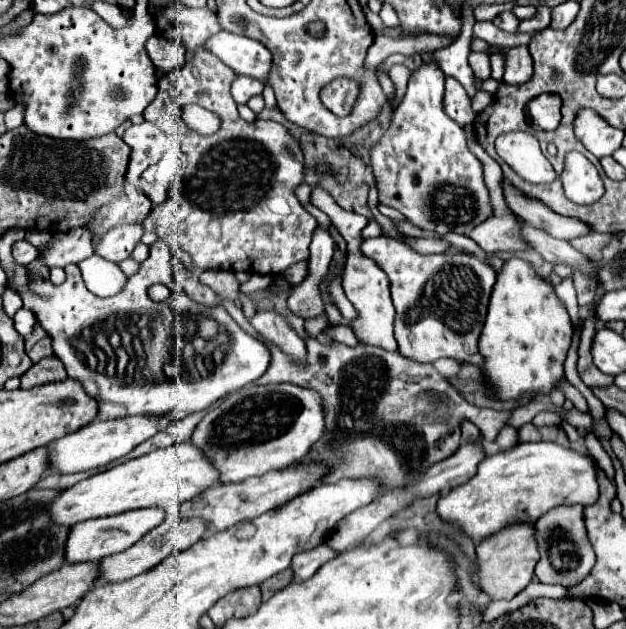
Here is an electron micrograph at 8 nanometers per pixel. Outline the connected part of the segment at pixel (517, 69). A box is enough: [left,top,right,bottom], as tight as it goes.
[488,46,532,84]

